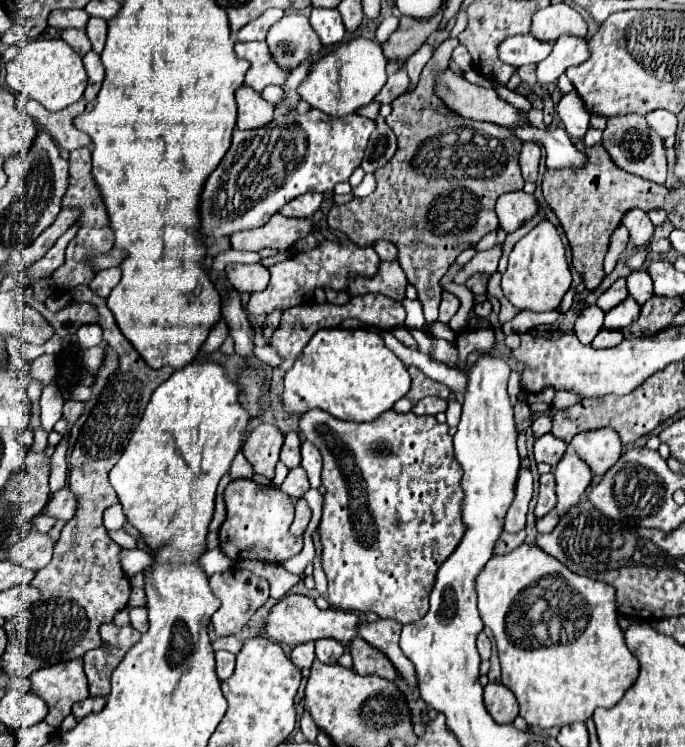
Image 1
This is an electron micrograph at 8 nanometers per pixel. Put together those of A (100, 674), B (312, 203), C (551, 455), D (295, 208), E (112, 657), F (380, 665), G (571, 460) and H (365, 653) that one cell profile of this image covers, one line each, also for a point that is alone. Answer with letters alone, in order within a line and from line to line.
A E
B D
C
F H
G

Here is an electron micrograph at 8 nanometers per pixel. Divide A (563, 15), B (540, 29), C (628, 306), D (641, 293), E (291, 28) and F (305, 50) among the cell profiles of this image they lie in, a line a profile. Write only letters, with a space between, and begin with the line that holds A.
A B
C
D
E F

